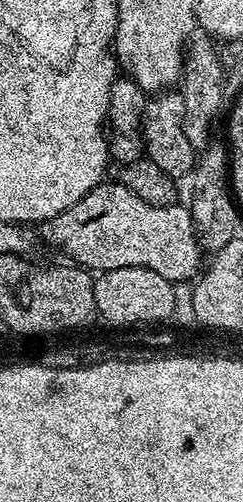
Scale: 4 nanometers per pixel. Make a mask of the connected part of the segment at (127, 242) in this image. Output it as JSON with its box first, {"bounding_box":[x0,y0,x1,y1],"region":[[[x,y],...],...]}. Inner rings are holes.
{"bounding_box":[40,181,204,285],"region":[[[103,181],[64,213],[44,220],[40,231],[70,258],[67,260],[91,273],[147,267],[178,285],[181,279],[193,280],[199,274],[204,256],[189,206],[180,204],[175,201],[167,207],[152,205],[136,197],[123,183]]]}

